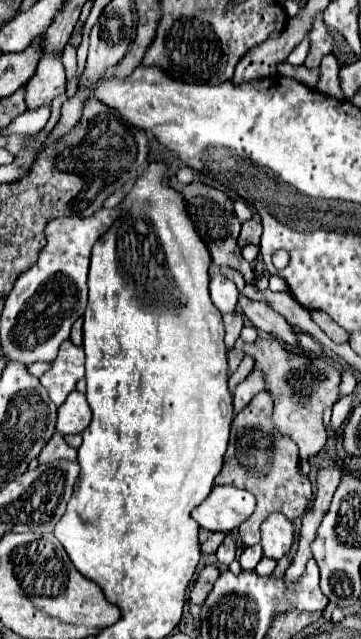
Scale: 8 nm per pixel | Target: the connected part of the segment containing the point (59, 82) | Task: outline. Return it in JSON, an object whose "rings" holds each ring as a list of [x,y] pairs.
{"rings":[[[44,55],[38,61],[36,73],[26,83],[26,109],[34,111],[52,103],[54,97],[66,91],[66,73],[62,61],[52,61]]]}

